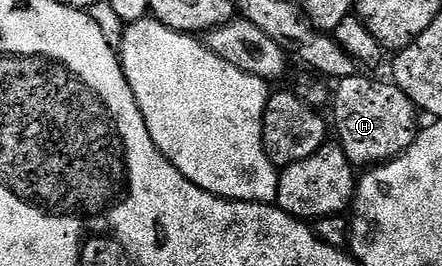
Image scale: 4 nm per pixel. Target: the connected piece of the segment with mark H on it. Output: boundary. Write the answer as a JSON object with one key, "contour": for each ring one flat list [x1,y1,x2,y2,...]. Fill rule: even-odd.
{"contour":[[357,73,338,80,336,87,339,88,333,91,333,127,339,130,337,143,351,164,359,169,378,167,380,163,390,163,404,155,415,144,415,136,421,130,420,116,412,99,394,81,387,80,386,83,383,79,370,79,367,75,370,74]]}

